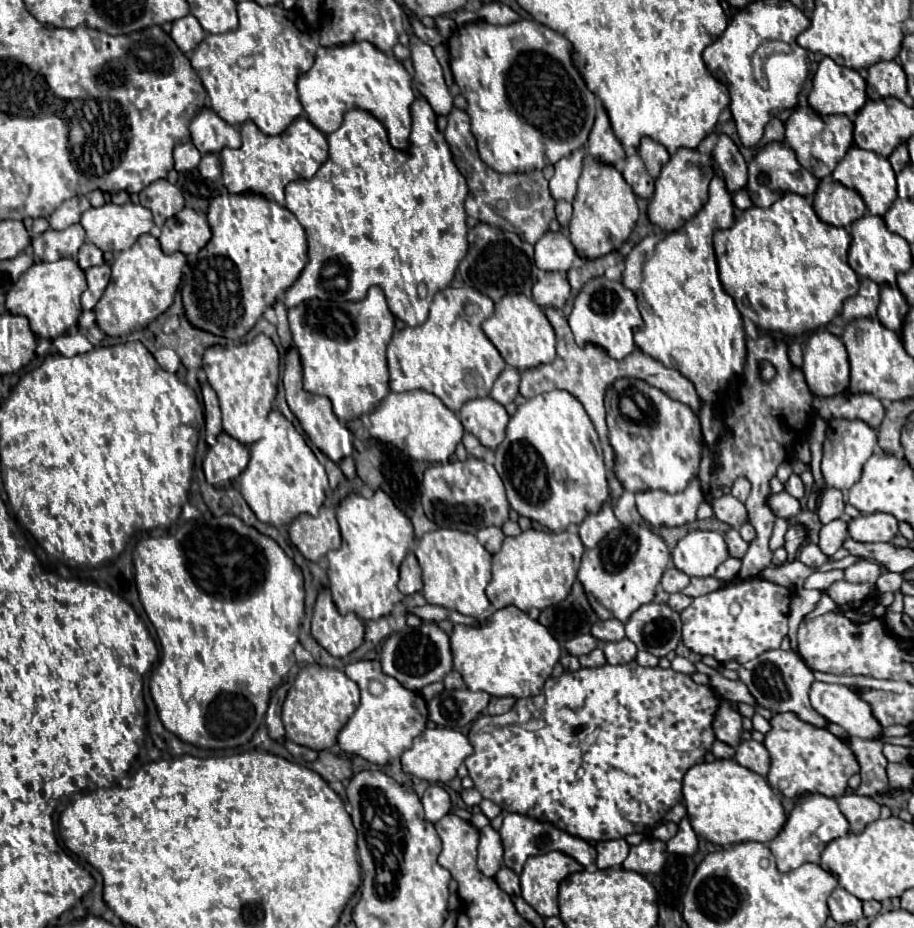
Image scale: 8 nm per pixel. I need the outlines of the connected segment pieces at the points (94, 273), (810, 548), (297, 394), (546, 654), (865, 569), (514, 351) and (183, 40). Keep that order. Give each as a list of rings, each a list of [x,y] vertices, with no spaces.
[[[102,264],[102,266],[92,266],[86,270],[86,280],[88,280],[88,288],[82,294],[82,308],[84,310],[92,310],[98,300],[102,298],[108,282],[110,282],[110,266]]]
[[[808,542],[808,544],[804,544],[804,546],[800,548],[798,560],[800,560],[802,564],[806,564],[808,568],[820,568],[822,564],[828,562],[828,556],[822,554],[822,550],[820,550],[816,544],[810,544],[810,542]]]
[[[294,346],[288,348],[286,352],[286,368],[284,368],[284,390],[286,390],[286,402],[290,406],[290,410],[294,412],[294,416],[300,420],[300,426],[304,428],[304,432],[308,434],[308,438],[312,440],[314,446],[318,446],[330,460],[340,462],[340,458],[351,456],[354,452],[353,434],[342,424],[334,412],[332,412],[332,402],[326,396],[314,396],[310,392],[306,392],[302,388],[302,368],[300,368],[300,356],[296,352]]]
[[[516,606],[494,610],[482,626],[454,624],[450,636],[454,670],[460,672],[470,690],[484,690],[490,696],[536,696],[550,678],[562,650],[554,636],[538,620],[532,620]]]
[[[858,560],[856,564],[852,564],[850,568],[844,570],[844,580],[852,582],[852,584],[860,584],[860,582],[876,582],[880,576],[880,568],[868,560]]]
[[[524,294],[504,296],[496,304],[494,316],[482,324],[482,330],[498,348],[506,364],[516,368],[518,372],[536,368],[538,364],[550,364],[556,356],[556,336],[554,336],[552,324],[546,320],[544,310],[538,304],[534,304],[534,300],[526,298]]]
[[[188,14],[188,16],[184,16],[184,18],[172,22],[172,32],[170,32],[170,36],[172,36],[172,40],[178,44],[178,48],[180,48],[182,52],[190,52],[190,50],[196,48],[196,44],[198,44],[206,34],[204,34],[202,26],[198,24],[198,20],[196,20],[192,14]]]

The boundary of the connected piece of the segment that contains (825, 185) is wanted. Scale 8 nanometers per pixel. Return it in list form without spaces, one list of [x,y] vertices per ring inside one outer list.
[[[822,178],[814,196],[814,210],[826,224],[848,226],[866,214],[866,204],[856,190],[850,190],[832,178]]]

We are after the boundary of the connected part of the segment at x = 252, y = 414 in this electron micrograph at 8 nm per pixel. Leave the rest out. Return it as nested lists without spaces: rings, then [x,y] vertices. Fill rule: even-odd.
[[[258,334],[254,340],[238,346],[214,344],[204,352],[202,368],[210,386],[218,394],[222,408],[222,428],[246,446],[262,438],[262,430],[276,396],[276,384],[280,380],[279,366],[279,352],[274,342],[264,334]]]

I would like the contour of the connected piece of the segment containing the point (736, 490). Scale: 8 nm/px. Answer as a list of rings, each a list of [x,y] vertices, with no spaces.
[[[738,478],[730,490],[732,490],[734,498],[738,498],[740,502],[746,502],[746,498],[750,494],[750,482],[746,478]]]

